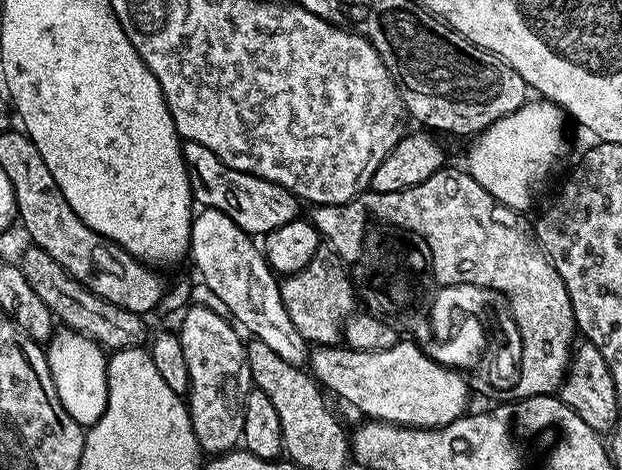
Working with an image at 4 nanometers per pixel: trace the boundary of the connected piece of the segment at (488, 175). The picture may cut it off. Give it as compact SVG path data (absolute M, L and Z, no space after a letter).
M526 101L514 113L494 121L475 136L472 148L468 151L468 164L466 170L492 197L497 203L503 204L517 213L524 213L530 208L541 193L550 171L554 170L564 155L564 119L565 112L561 111L555 103L547 101Z

